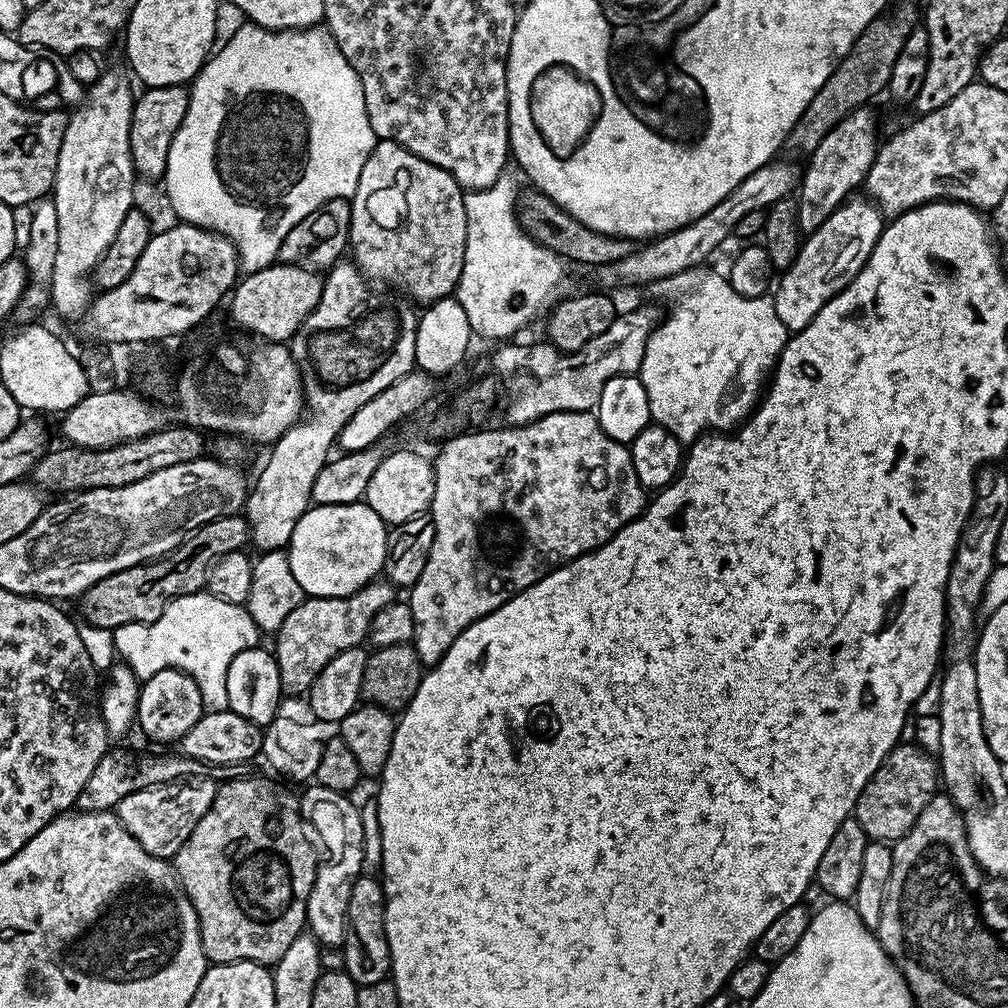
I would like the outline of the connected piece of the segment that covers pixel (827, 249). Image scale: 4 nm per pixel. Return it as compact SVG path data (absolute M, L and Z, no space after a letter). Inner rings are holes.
M867 199L845 202L834 209L830 218L818 226L800 245L798 258L789 268L783 269L781 278L774 288L774 299L778 318L795 334L808 325L841 290L862 270L870 258L878 238L884 232L885 217L879 208Z

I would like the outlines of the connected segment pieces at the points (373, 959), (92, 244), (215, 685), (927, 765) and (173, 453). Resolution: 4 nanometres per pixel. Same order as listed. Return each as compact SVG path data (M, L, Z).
M375 875L357 876L354 886L350 890L348 935L342 945L342 951L344 953L343 971L347 972L348 977L358 986L373 984L385 979L392 967L384 925L385 899L383 883Z
M104 72L93 82L92 88L90 84L82 103L73 111L77 112L68 116L62 150L58 150L58 170L54 185L54 201L58 214L58 252L50 281L50 304L52 308L56 307L60 316L83 317L87 313L94 300L90 277L114 242L122 222L126 222L126 214L134 207L132 195L136 192L138 177L132 164L130 146L133 107L134 92L132 96L131 82L120 72Z
M201 590L189 596L180 596L172 600L164 608L162 618L158 618L149 624L127 624L118 626L111 633L112 640L116 643L116 652L123 661L130 661L130 667L136 673L140 681L149 680L154 674L158 674L167 668L177 668L187 676L192 676L202 694L202 702L209 712L229 711L228 698L226 696L226 670L230 670L230 662L246 646L244 632L257 631L256 623L247 607L242 604L222 602L222 598L214 598L206 590Z
M901 742L881 762L878 770L866 782L856 803L854 818L872 842L895 842L914 826L918 814L928 804L934 776L934 760L915 743Z
M179 426L180 428L163 427L159 432L152 432L142 439L131 440L125 444L115 444L112 448L77 448L63 446L57 452L49 451L31 470L30 476L41 489L60 490L62 494L87 492L90 488L117 488L130 486L130 482L138 482L150 474L158 474L158 470L167 470L170 466L182 466L183 463L194 462L205 455L205 433L199 428Z

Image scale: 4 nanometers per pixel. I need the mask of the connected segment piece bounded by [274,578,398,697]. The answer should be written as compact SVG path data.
M377 578L362 590L358 590L353 596L339 596L338 598L313 596L305 598L299 606L290 610L286 622L282 622L282 626L274 634L274 640L276 640L274 655L278 662L281 689L289 697L299 697L301 694L307 693L308 689L312 687L314 678L318 678L318 674L322 674L322 670L326 666L326 662L330 662L330 658L338 658L338 654L342 654L342 650L359 648L365 643L363 640L369 639L374 618L385 606L397 599L396 595L398 595L397 589L389 584L387 579Z

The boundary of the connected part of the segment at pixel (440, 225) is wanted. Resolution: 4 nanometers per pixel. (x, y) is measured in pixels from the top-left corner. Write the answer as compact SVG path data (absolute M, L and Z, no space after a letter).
M380 140L370 158L366 158L366 166L362 166L362 178L358 178L356 192L350 197L352 217L348 242L350 256L356 267L369 281L375 282L379 276L385 276L390 283L401 284L413 301L421 300L424 306L451 297L460 281L466 254L464 193L465 189L446 170L418 158L418 154L401 144Z

